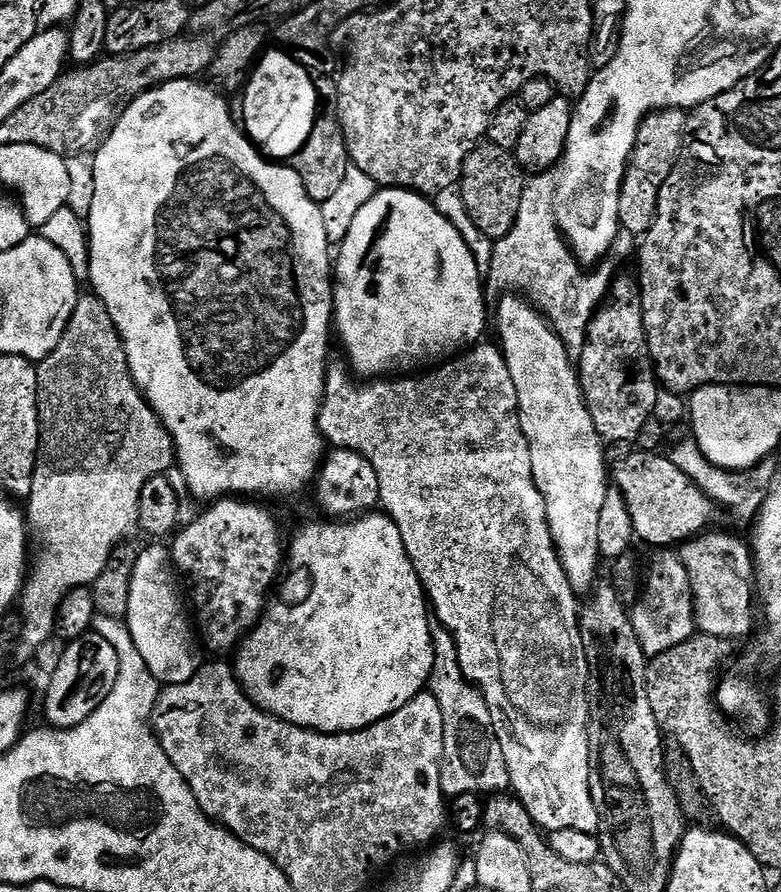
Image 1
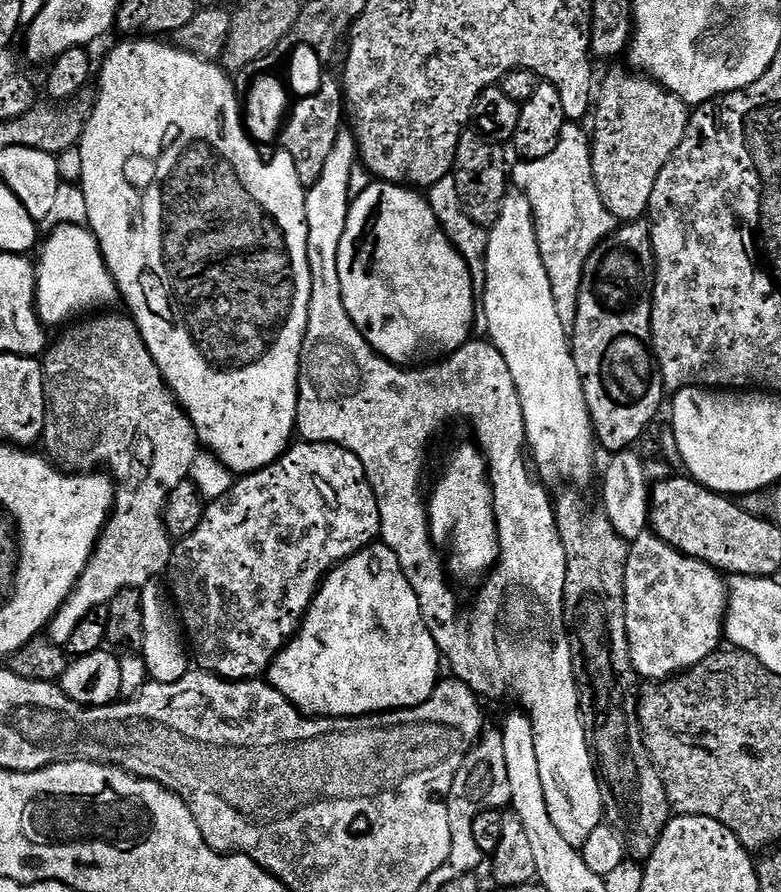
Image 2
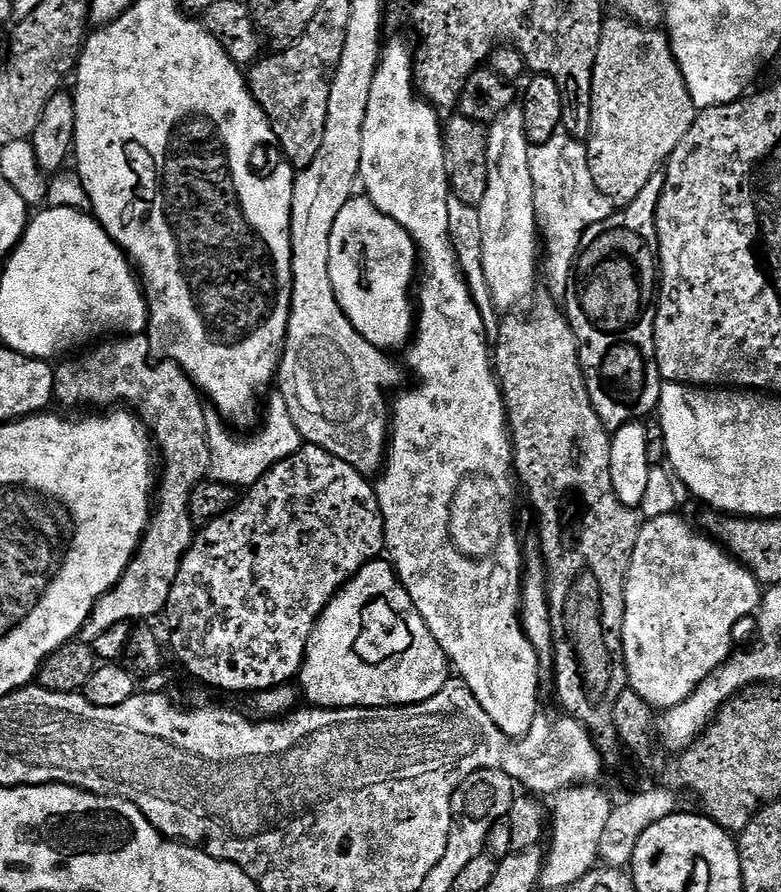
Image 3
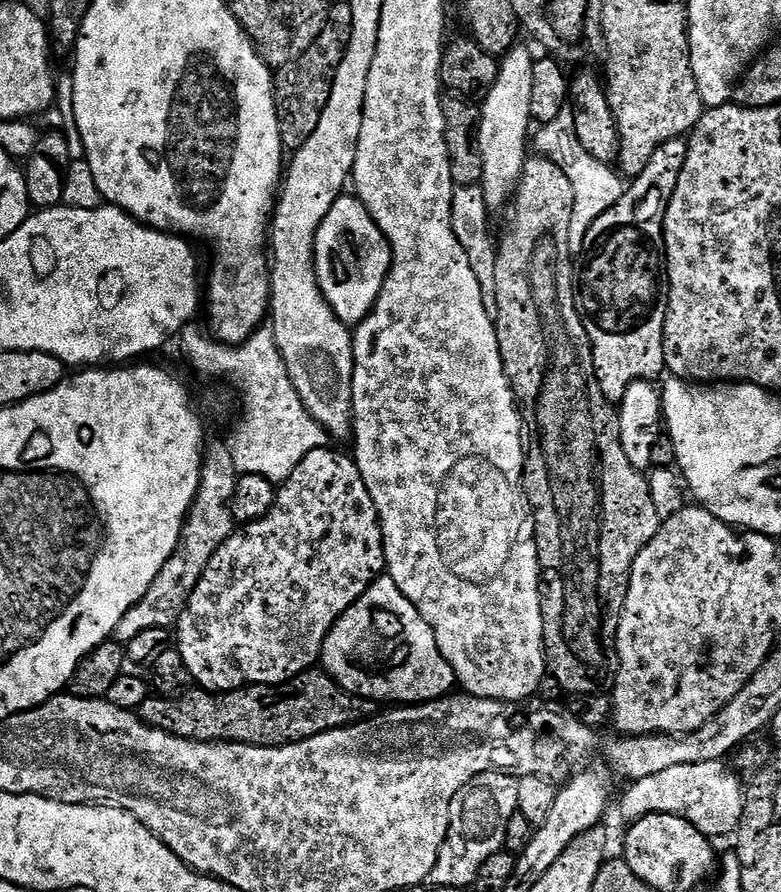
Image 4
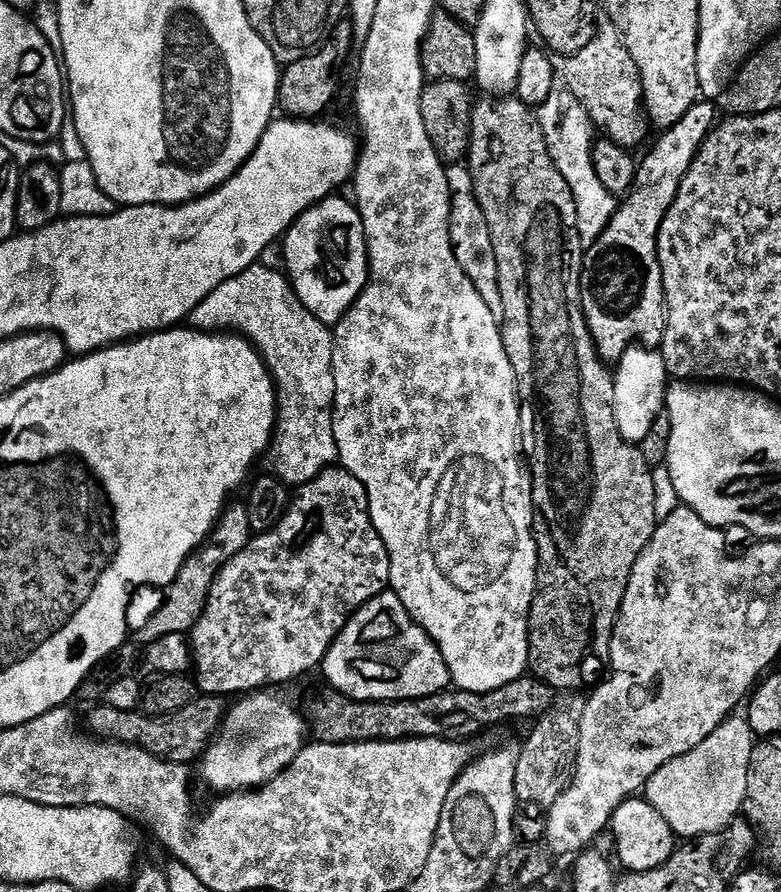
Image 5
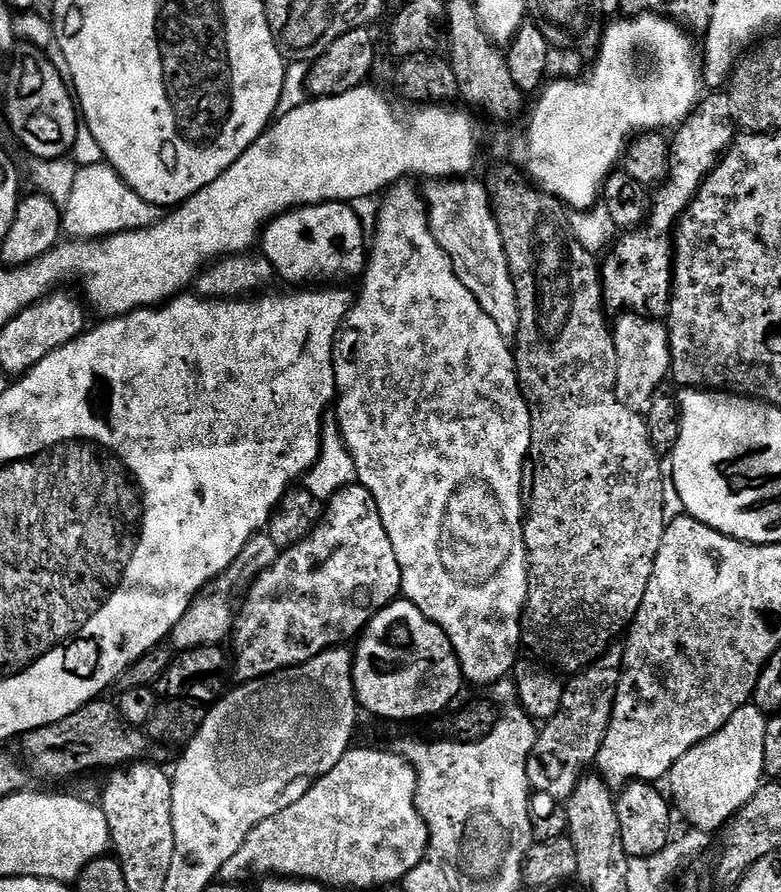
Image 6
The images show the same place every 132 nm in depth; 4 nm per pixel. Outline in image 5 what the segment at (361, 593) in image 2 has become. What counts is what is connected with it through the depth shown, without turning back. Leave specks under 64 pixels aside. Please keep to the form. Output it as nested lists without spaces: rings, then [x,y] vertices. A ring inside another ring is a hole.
[[[391,590],[375,596],[348,617],[346,626],[336,635],[330,650],[324,655],[322,671],[332,683],[329,685],[351,700],[417,700],[445,691],[450,684],[448,667],[438,646],[413,621],[406,606],[402,606],[396,593]]]

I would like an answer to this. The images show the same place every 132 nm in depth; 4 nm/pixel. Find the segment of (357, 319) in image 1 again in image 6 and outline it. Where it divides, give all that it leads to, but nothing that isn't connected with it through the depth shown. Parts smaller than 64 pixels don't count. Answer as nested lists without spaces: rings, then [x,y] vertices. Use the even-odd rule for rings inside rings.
[[[325,202],[322,204],[307,204],[305,208],[293,208],[291,212],[283,212],[274,220],[269,220],[263,233],[262,254],[272,263],[273,273],[284,280],[289,280],[289,285],[304,286],[307,280],[312,282],[348,282],[355,281],[366,267],[366,236],[364,228],[356,217],[356,212],[348,202]]]

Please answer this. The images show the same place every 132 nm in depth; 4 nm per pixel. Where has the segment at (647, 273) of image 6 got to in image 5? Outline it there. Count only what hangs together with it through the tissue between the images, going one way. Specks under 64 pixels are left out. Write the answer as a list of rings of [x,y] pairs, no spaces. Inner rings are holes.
[[[698,102],[694,106],[690,106],[690,110],[686,110],[686,114],[682,114],[682,118],[678,118],[678,122],[674,122],[674,126],[663,129],[659,133],[660,141],[645,154],[644,160],[639,161],[636,169],[636,183],[631,192],[628,193],[626,199],[617,207],[613,218],[602,229],[600,236],[590,244],[584,257],[584,267],[580,273],[580,308],[584,312],[584,321],[592,335],[592,341],[596,344],[596,352],[601,360],[605,362],[619,362],[626,354],[626,350],[630,350],[633,346],[640,345],[653,350],[659,349],[664,342],[664,331],[668,325],[668,314],[666,311],[666,301],[664,298],[664,279],[662,278],[662,270],[660,269],[660,259],[658,258],[658,250],[656,249],[656,239],[660,237],[660,227],[664,221],[664,215],[670,210],[670,206],[674,202],[674,198],[678,194],[680,184],[686,178],[686,174],[690,170],[690,166],[696,161],[698,150],[704,144],[704,140],[712,133],[712,129],[718,123],[718,115],[716,116],[716,108],[712,102]]]

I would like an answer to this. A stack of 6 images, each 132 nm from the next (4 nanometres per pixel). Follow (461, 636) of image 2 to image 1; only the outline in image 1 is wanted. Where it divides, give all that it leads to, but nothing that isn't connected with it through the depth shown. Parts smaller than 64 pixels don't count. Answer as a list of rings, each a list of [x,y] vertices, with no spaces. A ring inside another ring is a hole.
[[[495,343],[484,344],[473,347],[471,350],[465,351],[463,354],[457,355],[455,358],[449,359],[447,362],[441,363],[439,366],[433,367],[429,376],[420,376],[417,380],[396,380],[393,384],[380,384],[384,382],[360,382],[364,384],[355,384],[352,381],[353,373],[347,367],[336,368],[329,367],[328,377],[324,379],[324,401],[320,403],[320,435],[333,449],[349,448],[352,452],[362,454],[374,466],[374,470],[378,474],[378,486],[380,487],[380,504],[383,511],[388,517],[393,520],[398,526],[398,534],[402,534],[402,542],[406,546],[406,554],[410,558],[410,562],[414,566],[414,570],[418,574],[420,584],[424,588],[425,597],[430,605],[431,611],[434,613],[441,625],[451,632],[453,642],[456,644],[457,662],[460,664],[460,673],[463,674],[465,680],[469,684],[480,689],[480,694],[483,696],[486,706],[490,710],[490,718],[492,719],[492,729],[496,732],[496,741],[502,746],[502,754],[506,758],[506,766],[508,767],[508,783],[511,791],[515,793],[524,808],[532,815],[533,821],[539,825],[545,833],[551,834],[558,830],[582,830],[583,832],[595,833],[600,826],[598,818],[598,810],[592,801],[592,787],[590,786],[590,778],[592,777],[592,743],[588,737],[588,721],[590,719],[590,673],[588,671],[588,659],[584,653],[582,646],[582,638],[580,637],[580,622],[578,619],[578,596],[572,591],[568,575],[564,572],[564,567],[560,561],[560,556],[556,553],[556,547],[552,541],[550,534],[550,526],[546,518],[546,502],[542,498],[542,494],[538,490],[538,486],[534,483],[534,470],[530,462],[530,446],[526,442],[526,434],[522,434],[522,426],[520,425],[520,407],[518,406],[518,394],[514,390],[514,378],[510,378],[510,370],[504,361],[504,354],[500,351]]]

